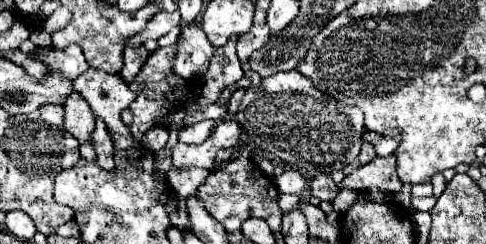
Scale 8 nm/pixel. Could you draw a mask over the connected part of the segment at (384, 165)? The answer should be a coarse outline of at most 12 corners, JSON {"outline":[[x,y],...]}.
{"outline":[[396,156],[374,158],[348,174],[340,188],[378,188],[394,194],[402,188]]}

